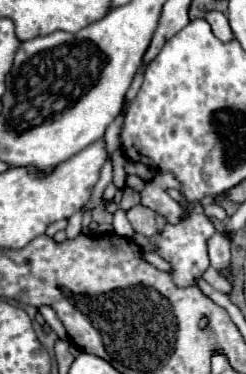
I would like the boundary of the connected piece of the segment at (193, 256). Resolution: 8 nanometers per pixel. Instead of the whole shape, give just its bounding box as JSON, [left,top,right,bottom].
[151,206,215,286]

